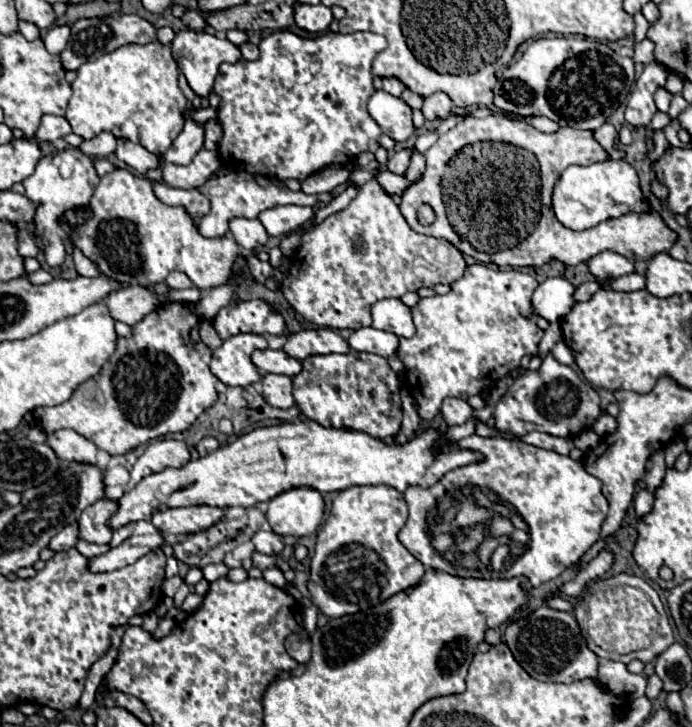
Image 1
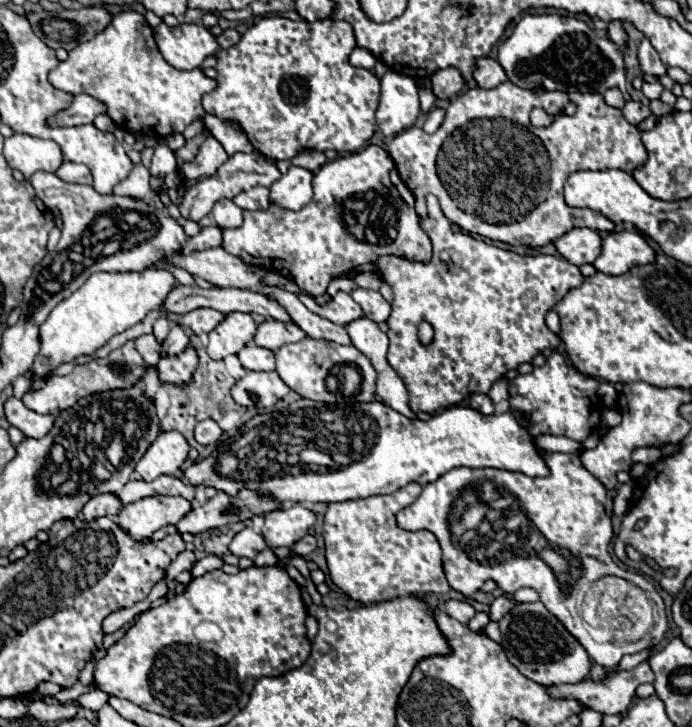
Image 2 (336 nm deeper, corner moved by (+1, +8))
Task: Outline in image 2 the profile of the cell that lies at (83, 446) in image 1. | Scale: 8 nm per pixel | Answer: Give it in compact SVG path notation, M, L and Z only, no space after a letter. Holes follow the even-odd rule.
M9 398L5 402L5 416L7 416L9 424L19 428L27 438L43 438L53 428L53 422L55 422L53 416L43 416L43 414L31 412L17 398Z

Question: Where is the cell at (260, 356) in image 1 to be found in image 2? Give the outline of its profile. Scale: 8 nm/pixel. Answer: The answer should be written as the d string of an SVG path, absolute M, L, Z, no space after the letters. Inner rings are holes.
M247 344L239 354L239 360L249 370L275 370L275 354L257 344Z

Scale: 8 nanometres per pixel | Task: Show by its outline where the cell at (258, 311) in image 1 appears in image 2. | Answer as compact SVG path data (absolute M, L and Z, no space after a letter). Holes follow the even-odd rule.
M197 308L197 310L187 312L181 318L181 324L187 326L189 330L193 330L197 336L201 336L201 334L209 334L223 320L225 320L225 316L219 310L213 310L213 308Z

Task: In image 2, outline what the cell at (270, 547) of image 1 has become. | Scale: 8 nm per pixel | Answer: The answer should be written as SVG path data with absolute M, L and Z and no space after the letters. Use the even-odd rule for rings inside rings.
M243 528L233 542L229 544L229 552L235 556L247 556L247 558L255 558L261 550L267 548L267 542L261 534L257 534L253 528Z

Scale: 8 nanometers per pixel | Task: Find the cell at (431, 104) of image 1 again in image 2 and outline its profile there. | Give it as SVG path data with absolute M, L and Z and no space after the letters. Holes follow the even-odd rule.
M445 68L445 70L439 70L431 76L431 88L433 88L433 94L439 98L439 100L449 100L453 98L455 94L461 92L463 88L463 78L459 74L459 70L455 68Z

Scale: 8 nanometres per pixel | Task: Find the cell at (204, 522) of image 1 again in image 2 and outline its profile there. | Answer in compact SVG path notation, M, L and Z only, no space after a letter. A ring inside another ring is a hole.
M149 496L121 508L115 520L133 538L143 540L163 526L177 524L189 512L191 502L183 496Z

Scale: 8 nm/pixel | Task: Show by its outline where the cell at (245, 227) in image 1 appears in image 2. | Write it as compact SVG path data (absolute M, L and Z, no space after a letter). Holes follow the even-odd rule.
M219 200L213 208L213 218L219 228L239 228L243 224L243 210L233 200Z

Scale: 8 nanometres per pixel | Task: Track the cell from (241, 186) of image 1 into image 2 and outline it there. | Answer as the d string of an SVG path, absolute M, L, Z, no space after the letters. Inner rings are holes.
M251 152L251 154L233 154L217 172L215 176L207 178L207 180L199 180L195 186L189 186L185 190L183 200L179 202L179 212L183 218L187 220L195 220L199 222L201 218L209 216L215 202L221 198L235 198L241 190L249 190L253 186L271 186L275 180L281 178L281 172L277 170L273 160L267 160L263 154L259 152Z

